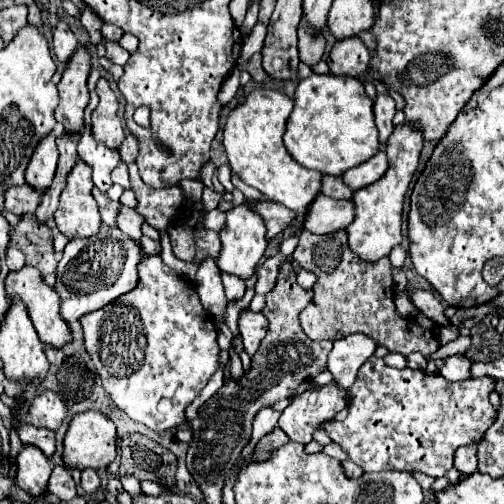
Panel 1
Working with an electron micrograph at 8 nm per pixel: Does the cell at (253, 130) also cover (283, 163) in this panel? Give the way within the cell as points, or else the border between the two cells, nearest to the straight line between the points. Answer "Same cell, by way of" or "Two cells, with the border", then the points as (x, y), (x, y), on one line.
Same cell, by way of (270, 147)

